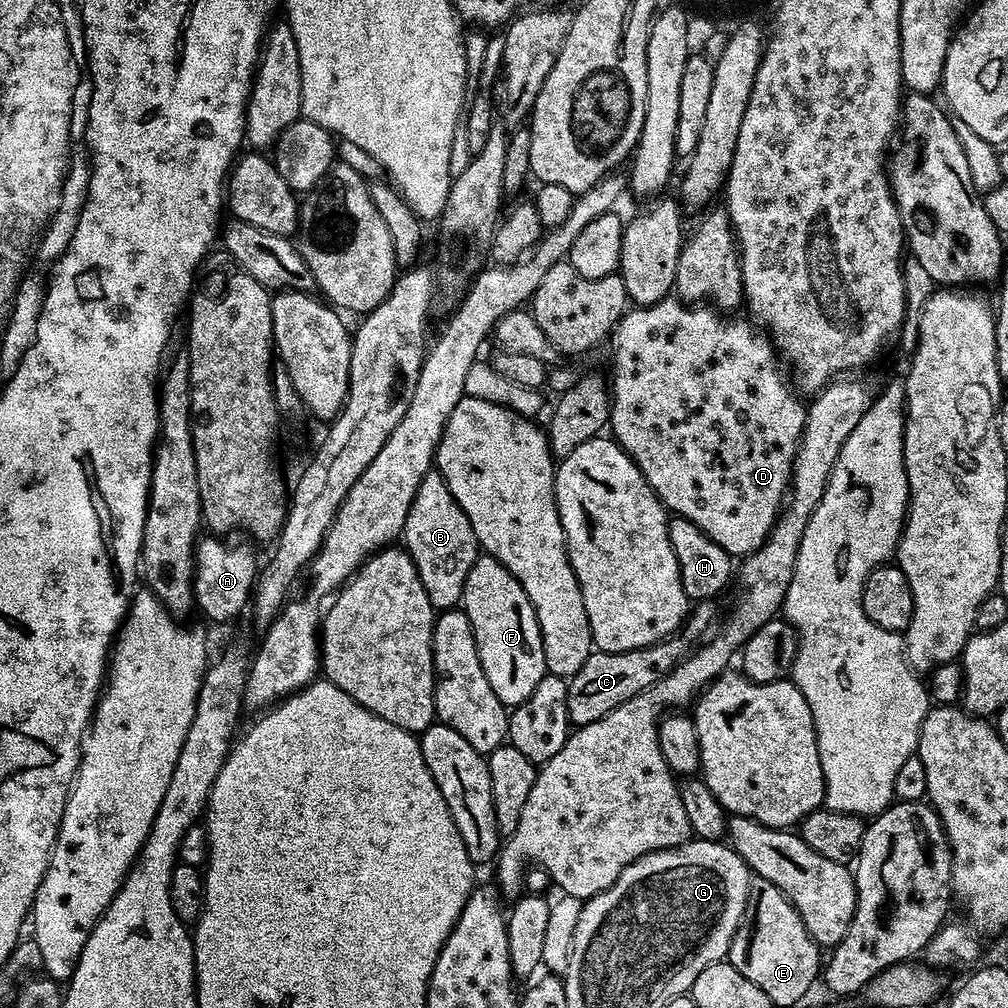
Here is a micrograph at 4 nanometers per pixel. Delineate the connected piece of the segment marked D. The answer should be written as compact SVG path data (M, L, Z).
M679 298L659 300L656 304L636 306L625 311L610 333L610 345L612 344L610 432L616 443L631 456L638 470L642 470L646 482L669 513L694 522L694 526L698 526L698 530L714 538L714 542L718 542L722 550L726 550L733 558L743 558L758 550L758 546L766 542L770 530L780 517L780 510L786 503L792 483L792 467L802 438L802 430L806 426L808 410L805 401L799 400L801 397L771 339L751 319L732 319L736 318L725 318L719 311L708 306L689 306Z

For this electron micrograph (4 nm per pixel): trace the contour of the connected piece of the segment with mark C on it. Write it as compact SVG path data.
M711 600L699 601L691 609L679 633L669 636L667 640L629 652L593 651L586 658L582 670L578 670L578 674L567 681L569 721L576 726L594 722L658 682L677 662L688 655L693 646L699 645L713 631L717 623L716 606Z

